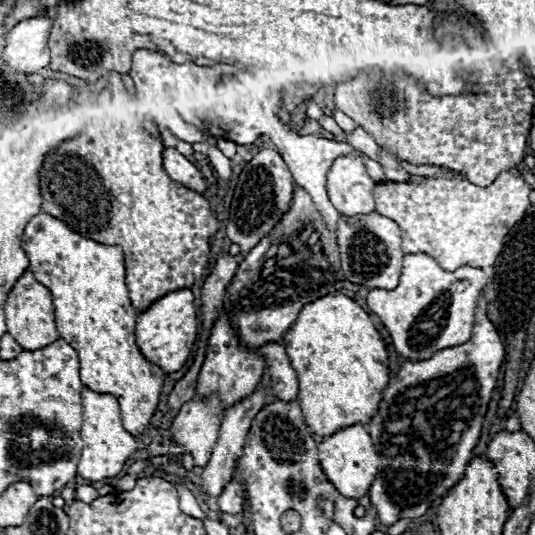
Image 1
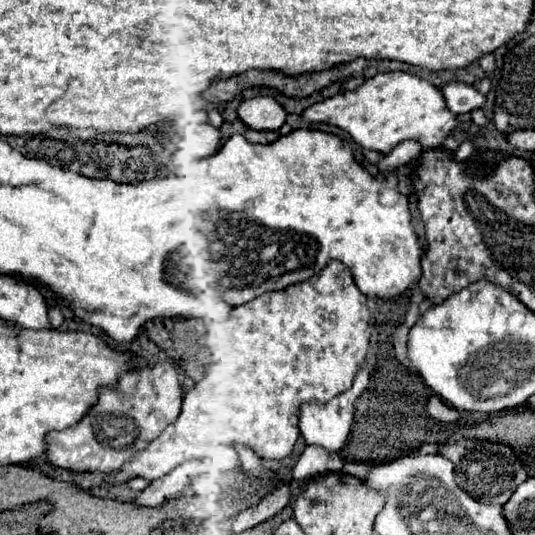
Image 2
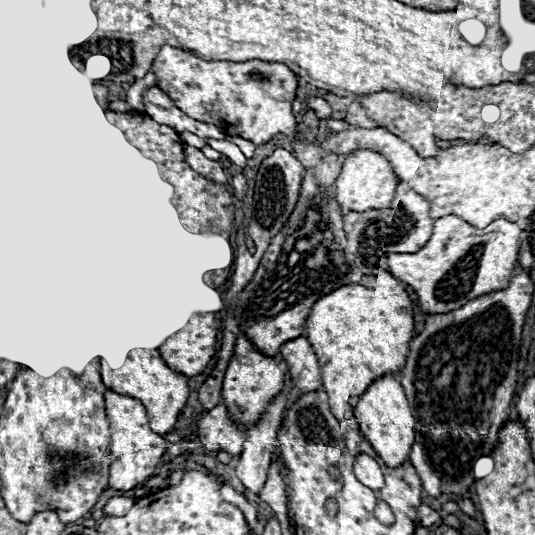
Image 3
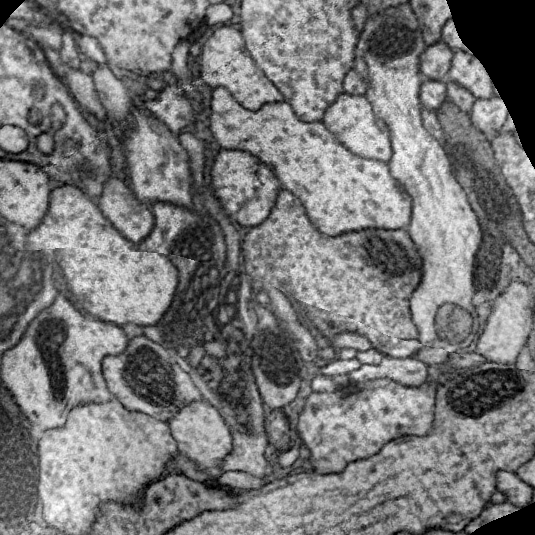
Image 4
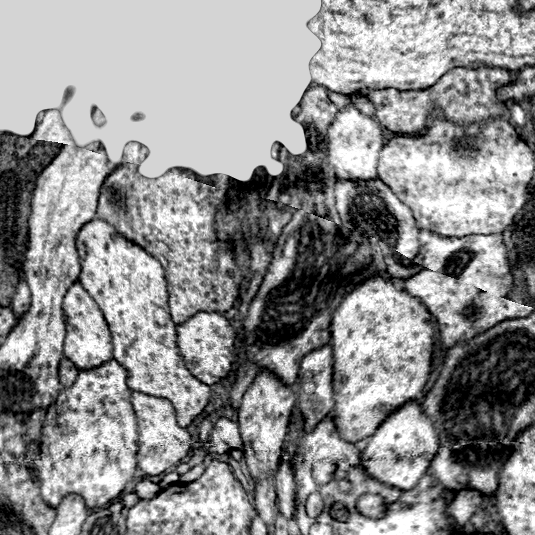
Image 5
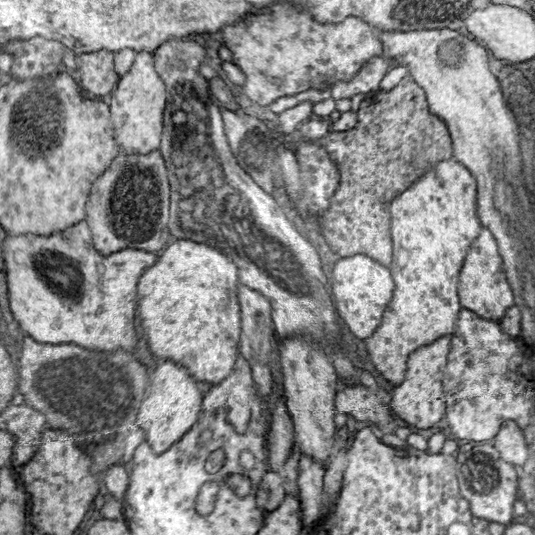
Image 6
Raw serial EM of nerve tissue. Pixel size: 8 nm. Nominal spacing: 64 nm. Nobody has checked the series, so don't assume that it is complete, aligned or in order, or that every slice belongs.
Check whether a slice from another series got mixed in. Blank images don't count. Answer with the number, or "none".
2

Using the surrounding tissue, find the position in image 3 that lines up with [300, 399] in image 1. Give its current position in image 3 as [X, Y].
[328, 386]

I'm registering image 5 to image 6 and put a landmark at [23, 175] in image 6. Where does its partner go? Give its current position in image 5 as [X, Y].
[478, 196]

